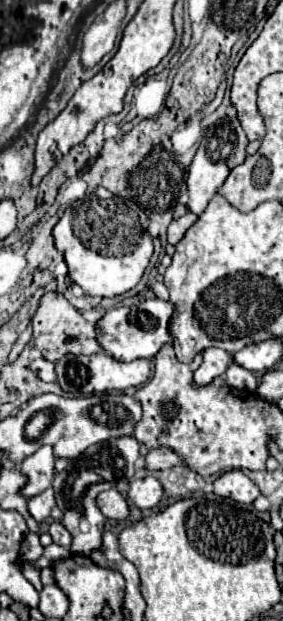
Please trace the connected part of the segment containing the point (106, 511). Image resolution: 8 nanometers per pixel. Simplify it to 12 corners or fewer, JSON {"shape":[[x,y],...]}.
{"shape":[[109,489],[97,495],[97,507],[109,519],[127,519],[127,499]]}

